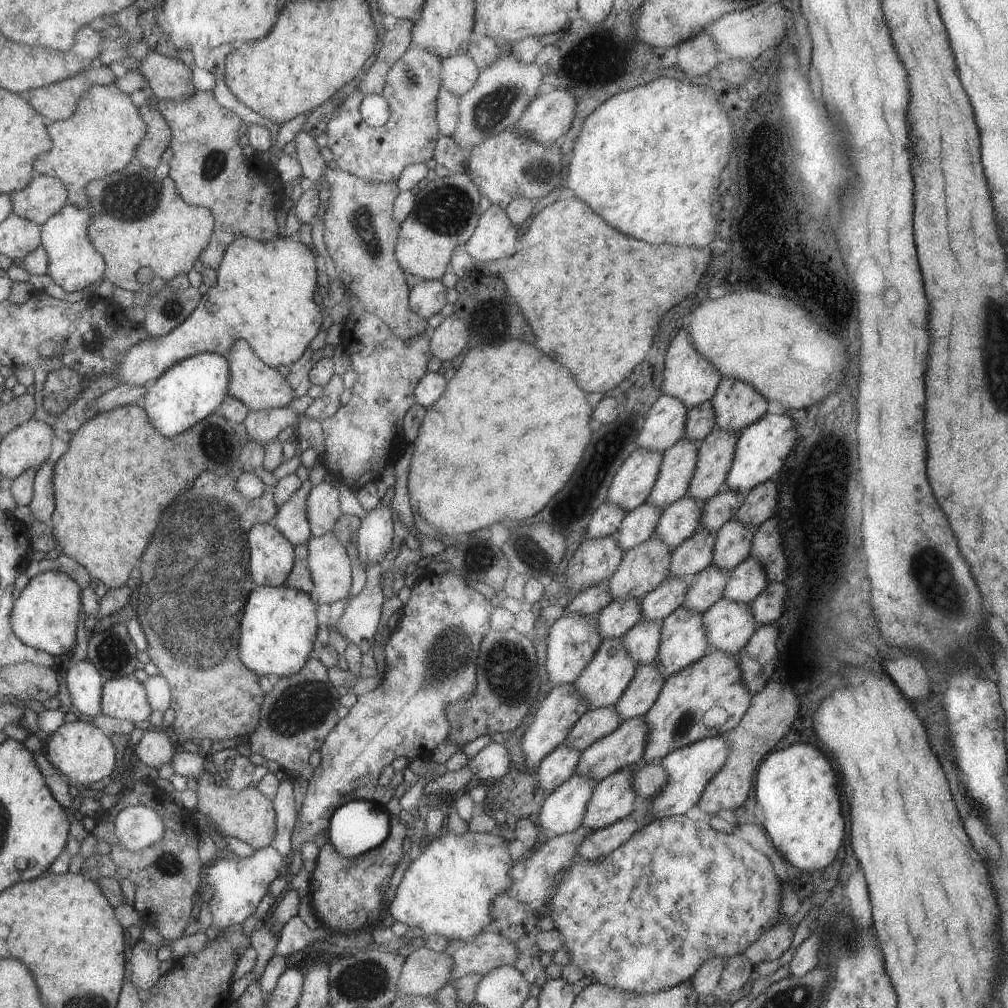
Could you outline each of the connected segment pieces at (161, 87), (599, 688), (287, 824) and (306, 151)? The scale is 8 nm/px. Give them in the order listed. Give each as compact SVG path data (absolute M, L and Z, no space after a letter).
M148 49L147 54L139 63L141 67L138 70L148 80L147 93L150 96L157 99L180 101L197 91L191 82L192 66L187 66L179 58Z
M609 638L602 640L599 648L585 664L585 668L578 674L573 686L577 690L577 694L587 702L587 708L595 710L596 708L605 708L611 706L623 694L625 687L633 678L635 672L635 662L629 658L625 644L619 638Z
M292 779L279 781L275 796L271 801L276 824L276 833L272 838L272 846L285 858L291 851L290 838L296 821L296 804L293 799L291 783Z
M299 131L293 138L296 148L296 159L301 167L300 179L304 184L313 186L321 182L322 170L326 167L326 161L319 154L319 147L314 137L305 131Z

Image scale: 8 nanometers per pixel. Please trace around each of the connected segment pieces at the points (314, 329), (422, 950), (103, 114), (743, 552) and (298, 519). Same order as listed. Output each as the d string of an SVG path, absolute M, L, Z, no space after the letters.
M283 234L265 242L237 237L222 254L216 270L215 284L207 287L205 294L200 295L193 312L170 330L169 334L147 337L128 348L122 360L107 375L119 385L147 385L159 378L170 366L197 353L215 353L225 357L237 339L244 340L267 366L276 369L278 366L293 364L309 346L315 334L324 327L325 319L321 316L317 302L313 300L313 294L318 289L315 283L315 257L315 252L303 243Z
M425 946L408 949L404 953L405 962L397 983L399 995L431 996L451 983L454 962L447 953L436 953Z
M113 85L90 86L77 101L76 109L69 118L62 121L53 121L47 127L52 146L45 154L34 158L34 174L58 178L65 185L67 204L91 213L90 202L85 190L88 182L102 179L111 173L120 171L134 156L137 145L144 137L146 126L133 105L129 95L119 92Z
M735 517L722 524L716 530L711 564L717 566L717 570L729 573L733 567L749 557L753 532L754 529L745 526L743 522L737 522Z
M306 479L301 486L278 507L275 528L293 545L306 543L311 537L310 526L306 517L306 498L313 485Z

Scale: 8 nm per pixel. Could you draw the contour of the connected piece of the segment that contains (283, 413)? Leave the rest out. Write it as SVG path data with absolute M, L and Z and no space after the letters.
M290 407L260 411L249 410L241 423L246 428L247 438L265 445L275 439L276 435L286 426L295 428L301 415L303 414L297 413L295 409Z

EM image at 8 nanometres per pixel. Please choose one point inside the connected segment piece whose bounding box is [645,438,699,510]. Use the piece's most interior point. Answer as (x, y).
(676, 467)

